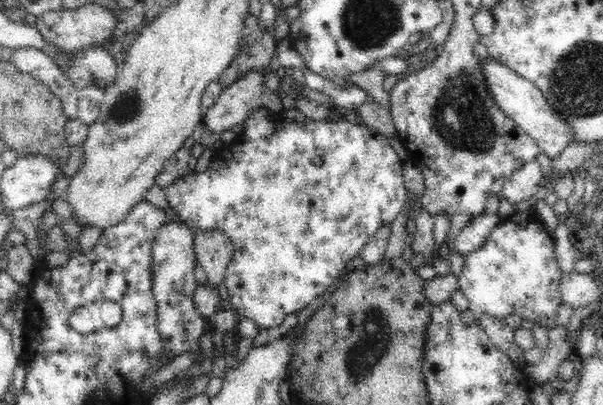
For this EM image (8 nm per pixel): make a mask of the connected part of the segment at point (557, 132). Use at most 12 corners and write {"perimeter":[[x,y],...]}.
{"perimeter":[[493,58],[482,74],[498,109],[552,160],[572,128],[534,83]]}

